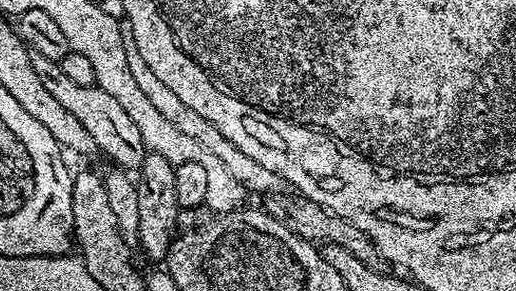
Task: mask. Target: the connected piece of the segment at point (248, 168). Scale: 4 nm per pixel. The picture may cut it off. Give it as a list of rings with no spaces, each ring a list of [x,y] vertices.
[[[128,23],[122,25],[122,38],[124,39],[124,51],[128,55],[128,67],[132,71],[132,76],[136,79],[136,84],[140,86],[140,91],[144,91],[145,97],[156,106],[156,111],[160,111],[160,115],[164,115],[164,119],[169,119],[179,131],[184,131],[184,135],[196,139],[196,143],[203,144],[208,151],[212,152],[212,155],[222,159],[224,167],[235,176],[238,183],[244,185],[247,192],[262,193],[261,195],[289,192],[290,186],[283,177],[276,175],[275,172],[269,171],[268,168],[249,158],[234,143],[225,139],[224,135],[212,126],[212,123],[208,123],[197,111],[192,111],[192,107],[187,107],[172,90],[164,87],[164,83],[160,83],[160,79],[153,73],[152,67],[148,67],[148,63],[144,63],[144,58],[141,57],[140,51],[136,47],[132,27]]]

